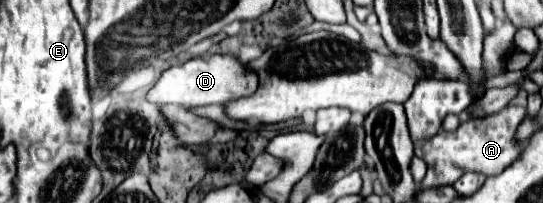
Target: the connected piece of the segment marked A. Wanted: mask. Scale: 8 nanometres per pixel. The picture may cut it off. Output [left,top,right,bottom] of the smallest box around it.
[414,105,526,187]

